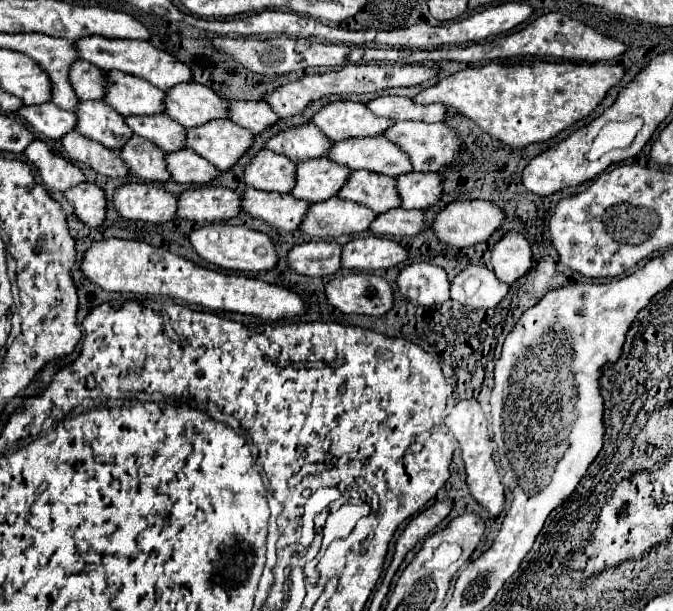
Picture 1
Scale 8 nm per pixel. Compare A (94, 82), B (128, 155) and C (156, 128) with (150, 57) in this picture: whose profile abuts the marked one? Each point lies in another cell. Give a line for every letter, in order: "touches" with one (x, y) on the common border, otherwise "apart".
A: touches (91, 63)
B: apart
C: apart

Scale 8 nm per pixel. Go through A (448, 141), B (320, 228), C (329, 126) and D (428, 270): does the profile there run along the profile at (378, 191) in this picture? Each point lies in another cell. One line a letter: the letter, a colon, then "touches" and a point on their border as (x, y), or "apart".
A: apart
B: touches (358, 203)
C: apart
D: apart

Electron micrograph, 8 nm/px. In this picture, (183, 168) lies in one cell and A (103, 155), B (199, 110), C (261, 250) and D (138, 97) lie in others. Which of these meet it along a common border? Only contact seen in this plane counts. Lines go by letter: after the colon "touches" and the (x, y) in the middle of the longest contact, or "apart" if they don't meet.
A: apart
B: apart
C: apart
D: apart

